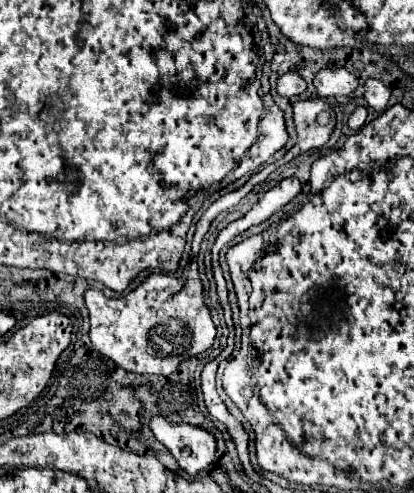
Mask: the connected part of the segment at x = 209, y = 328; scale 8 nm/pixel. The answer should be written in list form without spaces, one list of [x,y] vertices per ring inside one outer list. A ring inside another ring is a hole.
[[[190,264],[182,276],[150,274],[136,290],[122,298],[106,298],[102,290],[88,290],[84,300],[90,310],[90,340],[94,350],[112,358],[126,372],[170,376],[180,362],[206,352],[214,344],[216,326],[202,296],[202,282],[196,264]]]

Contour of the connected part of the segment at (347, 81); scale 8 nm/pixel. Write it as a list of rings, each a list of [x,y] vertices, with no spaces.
[[[322,68],[314,76],[314,86],[318,96],[348,96],[358,88],[358,80],[346,68]]]

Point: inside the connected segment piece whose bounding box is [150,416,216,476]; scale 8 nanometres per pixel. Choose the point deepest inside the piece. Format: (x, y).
(194, 448)

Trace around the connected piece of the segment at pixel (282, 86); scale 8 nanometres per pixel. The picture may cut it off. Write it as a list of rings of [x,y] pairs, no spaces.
[[[286,72],[284,76],[278,78],[276,90],[280,96],[284,98],[292,98],[292,96],[300,96],[306,90],[306,82],[302,80],[302,76],[298,76],[296,72]]]

